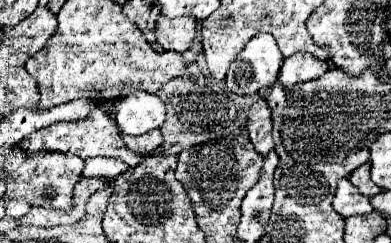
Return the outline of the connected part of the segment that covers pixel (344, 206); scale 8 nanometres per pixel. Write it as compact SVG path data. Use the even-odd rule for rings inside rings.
M342 178L338 182L338 190L336 190L336 196L334 196L334 202L332 202L332 208L342 216L342 218L348 218L348 216L354 216L354 214L368 214L372 212L374 208L370 206L370 200L366 196L362 196L358 192L358 188Z

